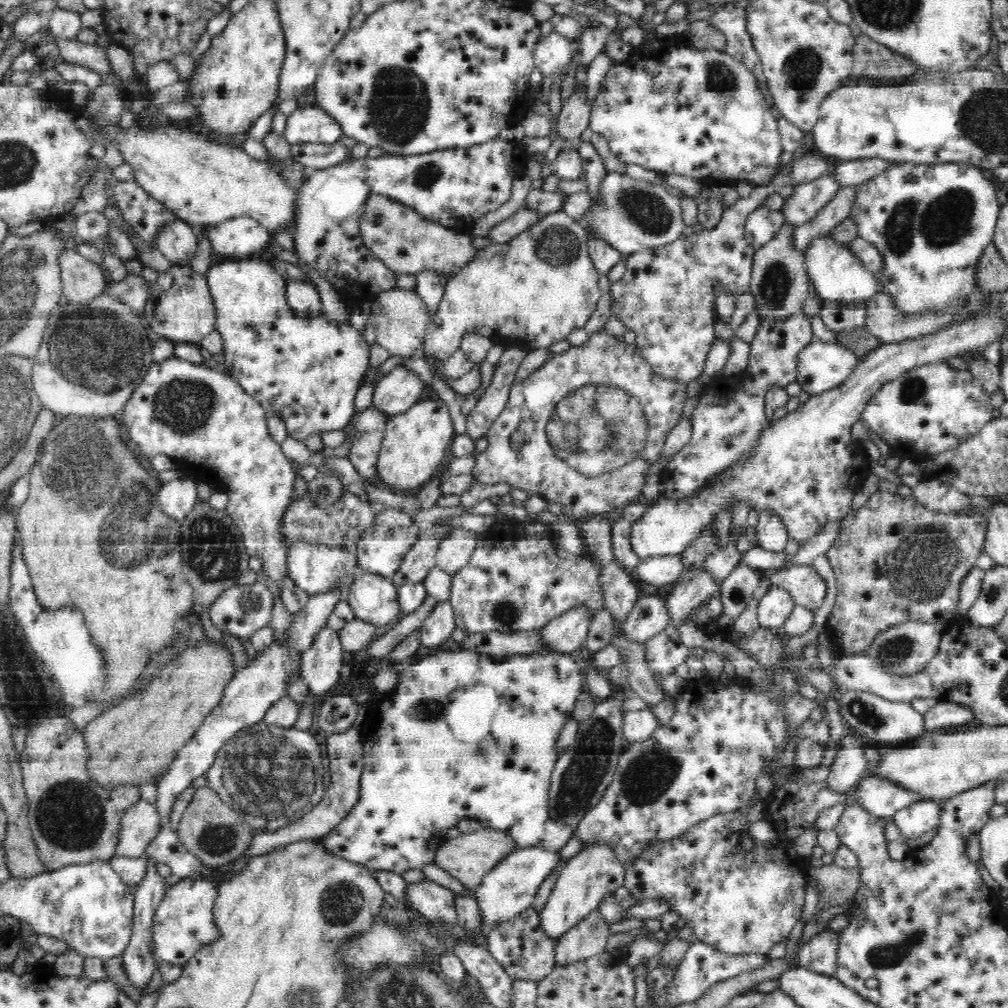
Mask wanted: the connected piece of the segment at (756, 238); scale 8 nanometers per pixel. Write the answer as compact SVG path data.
M763 205L758 206L757 210L764 213L750 213L744 227L744 238L755 251L772 240L785 223L783 215L778 211L772 211Z

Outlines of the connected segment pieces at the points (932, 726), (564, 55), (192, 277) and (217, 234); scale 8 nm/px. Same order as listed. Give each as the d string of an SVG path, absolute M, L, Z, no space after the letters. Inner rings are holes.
M937 701L923 714L926 731L943 731L960 727L978 726L974 713L960 703Z
M554 31L541 36L534 48L535 68L548 78L556 78L565 72L571 57L570 40Z
M172 265L150 286L141 322L157 338L198 346L202 337L216 331L216 314L206 276L196 273L192 267Z
M234 217L209 228L212 249L229 258L248 258L266 248L270 234L258 221L248 217Z

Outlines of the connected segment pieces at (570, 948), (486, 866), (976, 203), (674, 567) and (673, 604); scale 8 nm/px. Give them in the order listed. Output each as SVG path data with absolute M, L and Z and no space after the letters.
M598 909L594 910L559 938L555 946L555 964L562 966L594 955L602 956L608 936L608 922Z
M482 827L476 832L461 833L458 838L444 840L440 848L436 849L433 863L474 890L483 881L484 875L514 848L517 848L516 842L508 834Z
M892 163L889 169L876 176L855 185L855 201L851 206L849 217L854 221L860 238L870 241L881 254L883 262L879 272L874 274L880 280L880 292L892 296L896 300L896 308L910 315L920 315L924 311L945 310L945 308L960 308L969 295L978 290L976 279L976 266L986 247L993 242L995 226L999 218L1001 205L996 199L999 186L990 180L990 175L983 169L968 164L936 164L936 166L912 166L908 163Z
M671 554L668 557L650 557L636 568L634 576L648 584L662 586L675 583L684 569L682 557Z
M700 570L690 581L684 584L675 584L665 600L665 605L670 614L670 625L675 627L677 622L692 612L692 609L702 601L710 598L712 594L720 590L720 585L714 579Z

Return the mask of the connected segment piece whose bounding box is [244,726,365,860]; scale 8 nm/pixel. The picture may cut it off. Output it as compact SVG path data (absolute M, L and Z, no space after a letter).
M352 726L341 733L330 733L323 738L323 748L326 752L327 768L332 775L332 783L328 786L323 801L310 813L306 813L298 822L290 826L274 830L272 833L257 833L253 835L253 842L244 852L249 860L256 855L269 853L272 849L310 838L322 839L342 822L343 818L354 808L360 798L360 781L364 772L363 744L365 737L360 733L360 727Z

